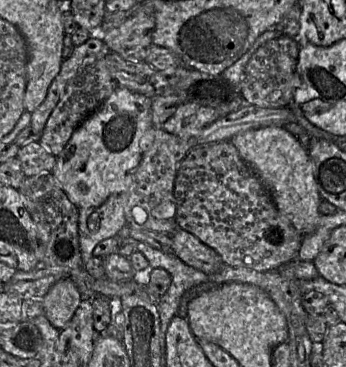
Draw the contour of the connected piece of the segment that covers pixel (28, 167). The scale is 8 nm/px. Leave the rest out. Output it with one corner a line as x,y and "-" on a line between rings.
40,141
25,144
16,156
21,162
26,177
52,173
57,157
51,154

